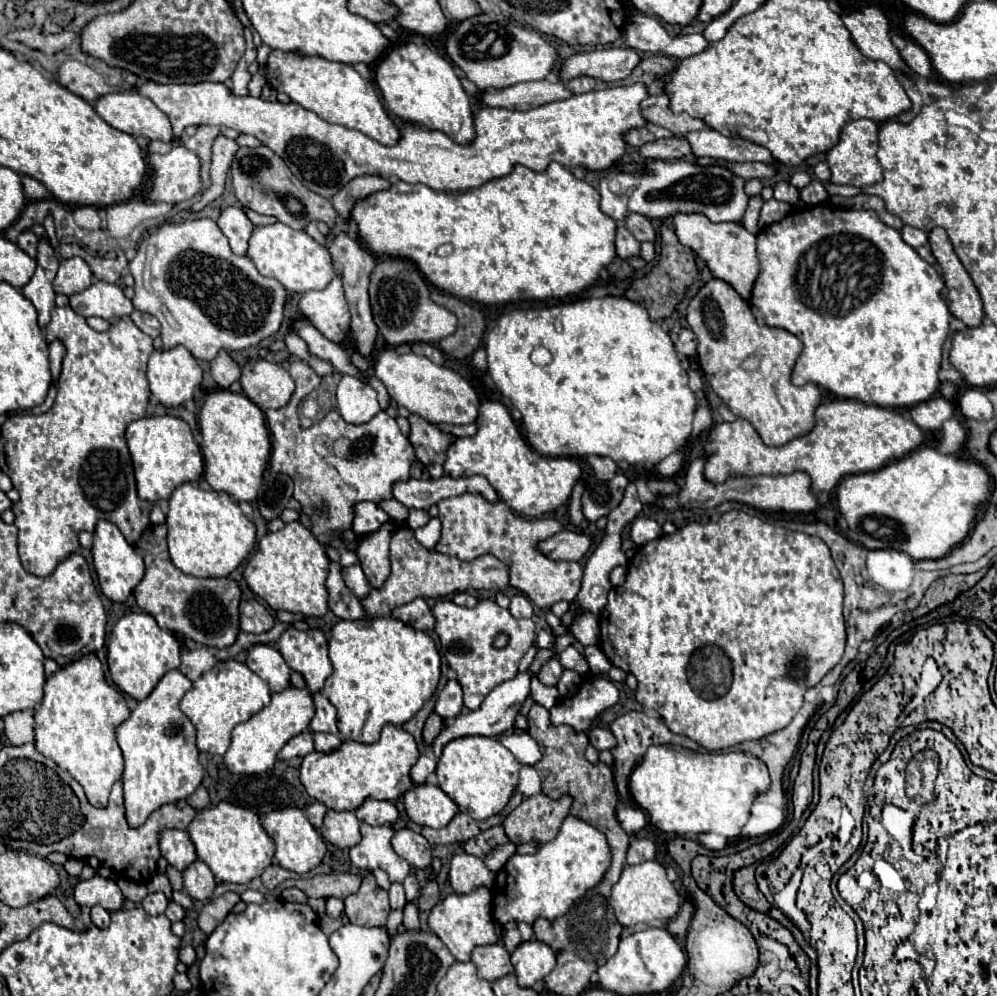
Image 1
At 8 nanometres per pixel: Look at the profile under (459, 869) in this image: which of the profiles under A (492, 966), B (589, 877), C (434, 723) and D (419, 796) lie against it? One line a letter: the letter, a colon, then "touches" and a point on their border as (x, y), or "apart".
A: apart
B: touches (495, 882)
C: apart
D: apart

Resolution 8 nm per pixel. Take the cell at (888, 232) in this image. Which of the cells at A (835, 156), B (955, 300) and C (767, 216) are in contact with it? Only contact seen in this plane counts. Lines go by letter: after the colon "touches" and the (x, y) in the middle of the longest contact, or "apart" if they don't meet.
A: apart
B: touches (942, 291)
C: touches (777, 220)

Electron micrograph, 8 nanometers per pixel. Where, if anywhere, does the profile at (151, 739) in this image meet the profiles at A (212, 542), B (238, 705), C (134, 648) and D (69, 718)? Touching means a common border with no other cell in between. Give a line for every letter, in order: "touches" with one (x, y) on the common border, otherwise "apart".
A: apart
B: touches (189, 719)
C: touches (158, 682)
D: touches (118, 744)

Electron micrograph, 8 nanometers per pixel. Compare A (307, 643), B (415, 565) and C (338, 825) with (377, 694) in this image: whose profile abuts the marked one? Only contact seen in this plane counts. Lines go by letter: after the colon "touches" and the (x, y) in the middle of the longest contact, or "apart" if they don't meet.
A: touches (330, 662)
B: touches (378, 616)
C: apart

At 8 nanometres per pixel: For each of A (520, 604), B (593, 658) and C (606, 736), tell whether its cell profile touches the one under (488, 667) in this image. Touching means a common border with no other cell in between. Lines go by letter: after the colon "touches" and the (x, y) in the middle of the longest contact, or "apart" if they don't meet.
A: touches (517, 617)
B: apart
C: apart

